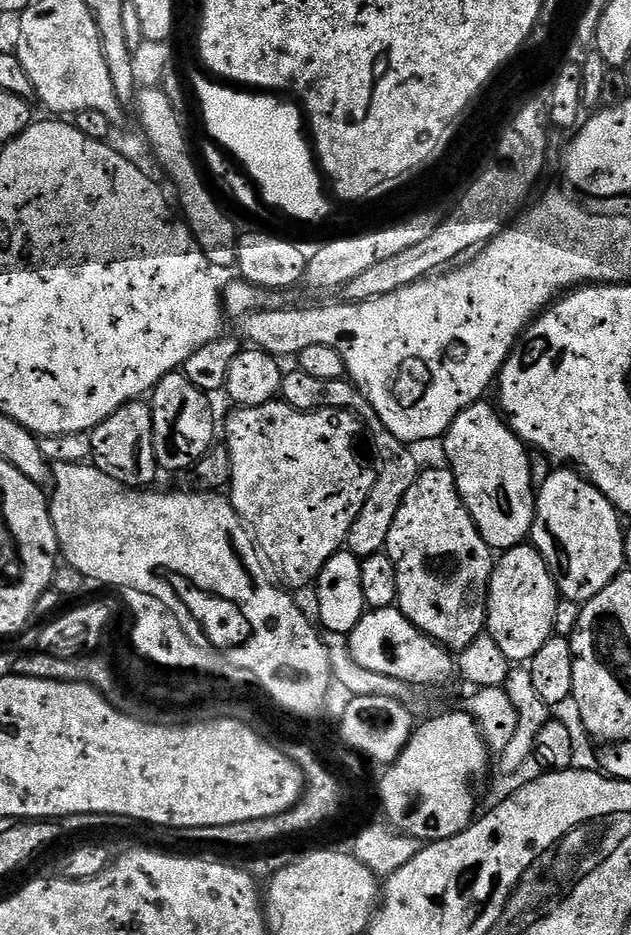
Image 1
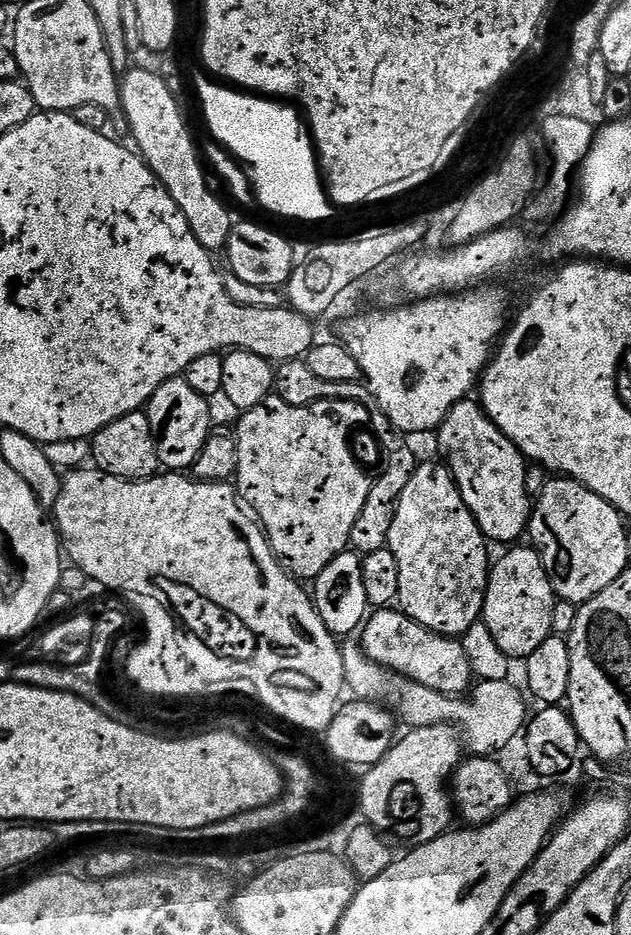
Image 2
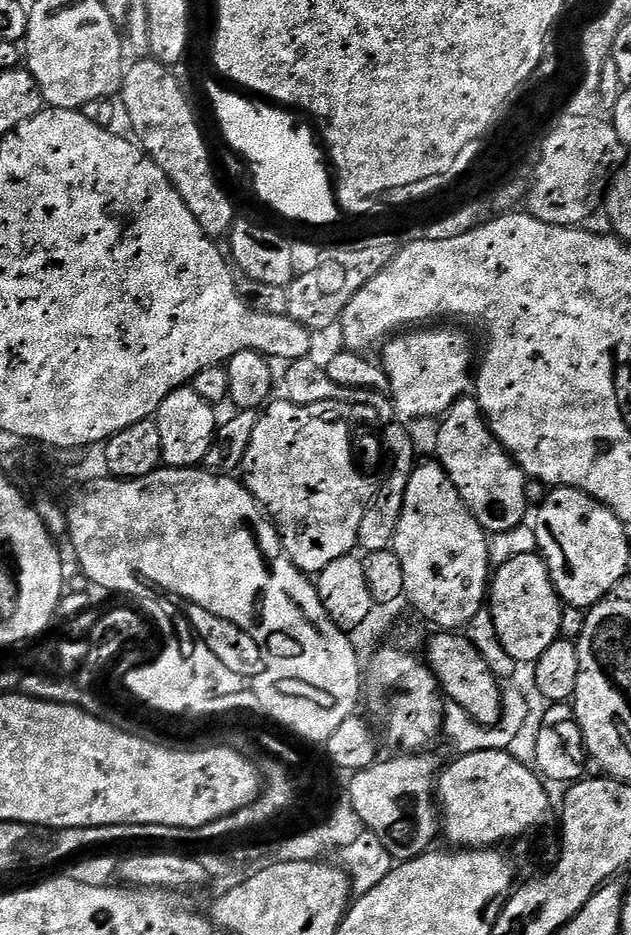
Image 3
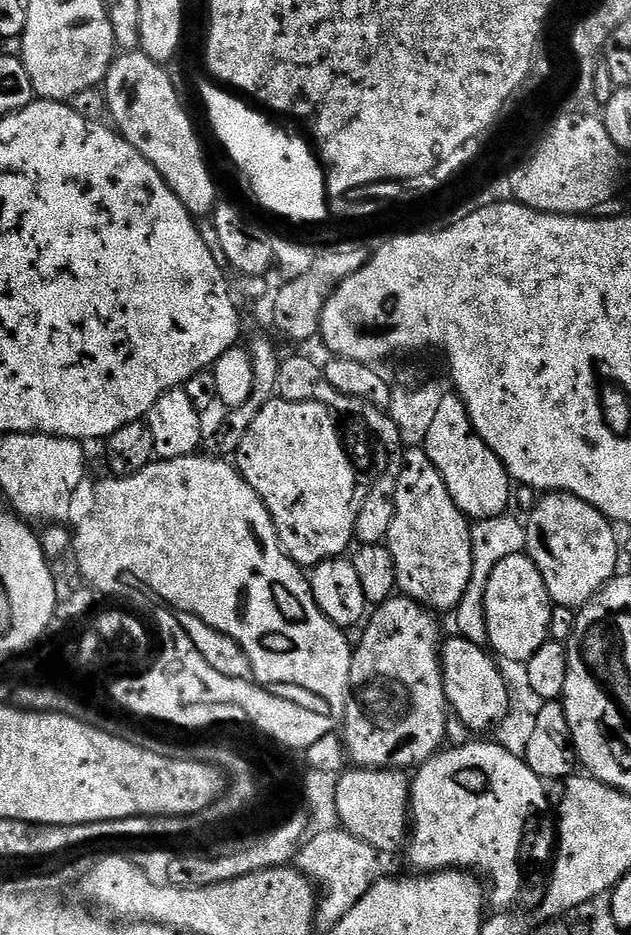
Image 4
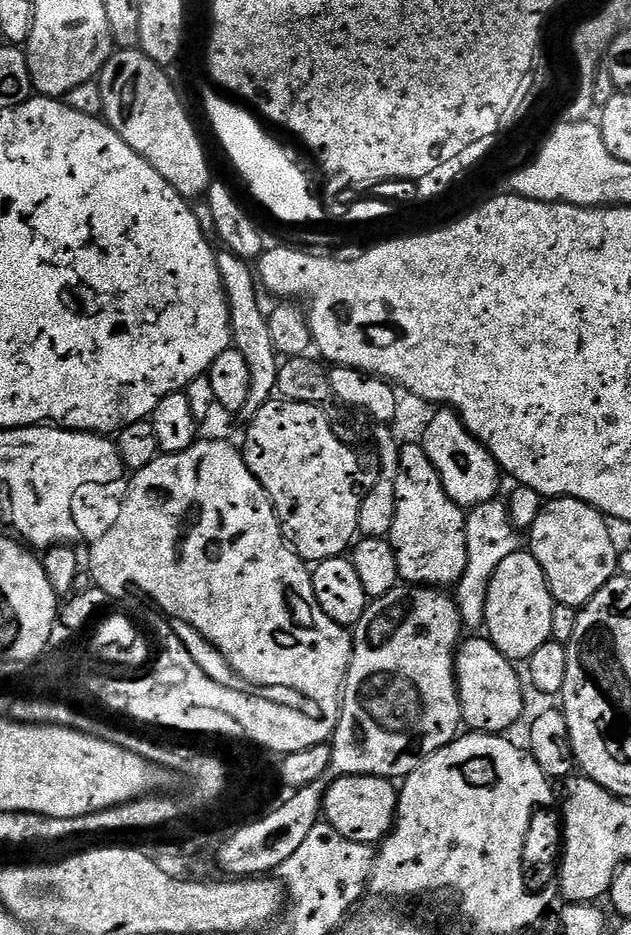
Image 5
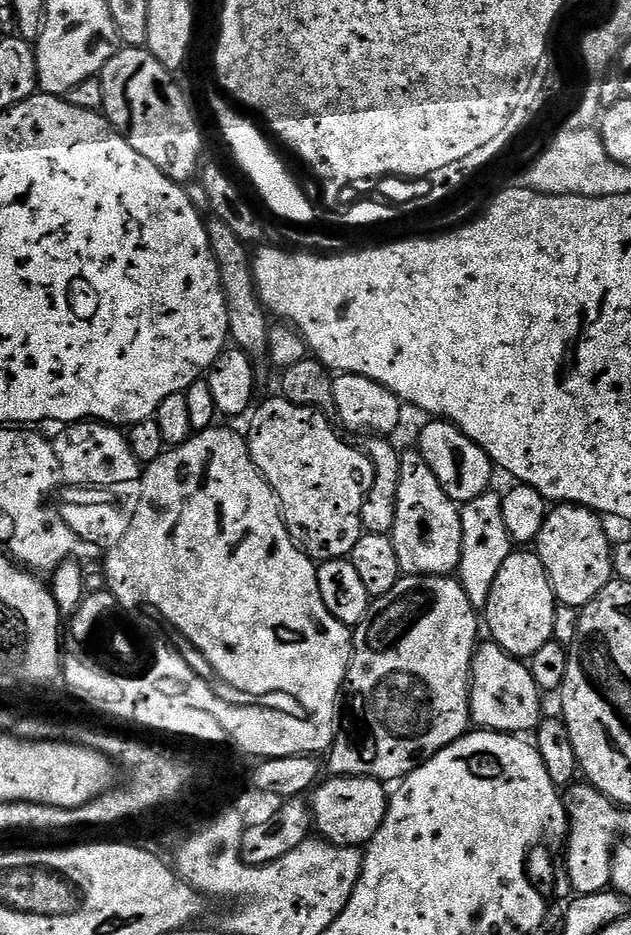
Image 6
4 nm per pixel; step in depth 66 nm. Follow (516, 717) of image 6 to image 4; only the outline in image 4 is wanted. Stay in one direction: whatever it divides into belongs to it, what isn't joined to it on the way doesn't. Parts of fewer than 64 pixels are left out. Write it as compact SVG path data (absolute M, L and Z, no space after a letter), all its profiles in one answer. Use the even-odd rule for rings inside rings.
M452 634L449 640L447 637L443 641L440 650L440 673L444 675L449 709L455 719L468 728L469 733L495 729L507 718L510 713L510 691L501 665L493 659L487 647L470 642L465 636Z

